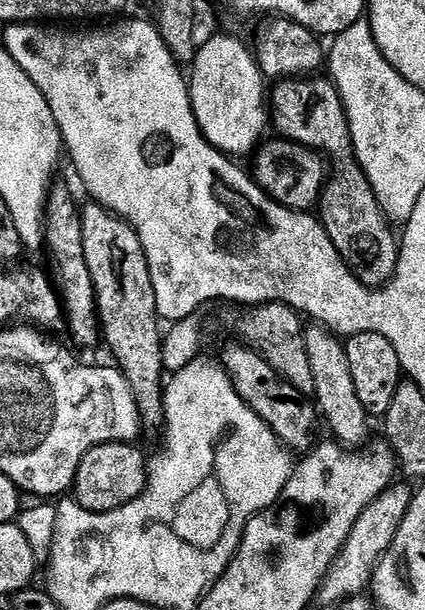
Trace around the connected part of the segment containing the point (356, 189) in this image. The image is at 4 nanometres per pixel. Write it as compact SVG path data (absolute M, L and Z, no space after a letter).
M295 76L279 81L275 85L278 87L268 94L268 118L273 129L275 126L285 141L316 150L328 159L332 173L320 199L320 221L325 241L347 259L363 258L366 261L358 266L358 278L366 285L363 287L367 291L374 292L385 287L394 277L400 242L389 230L388 219L379 208L376 196L353 156L350 129L338 92L333 82L318 77L322 76Z

